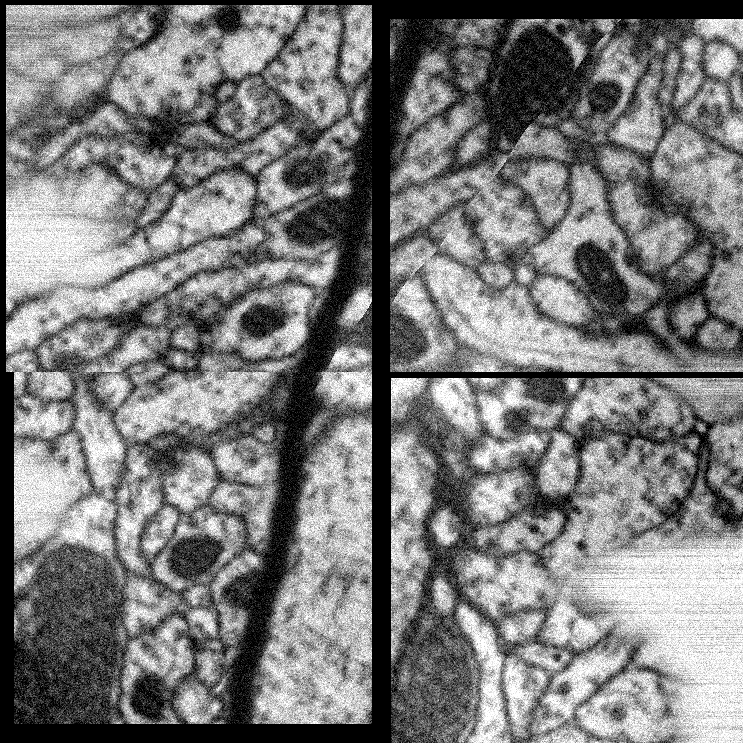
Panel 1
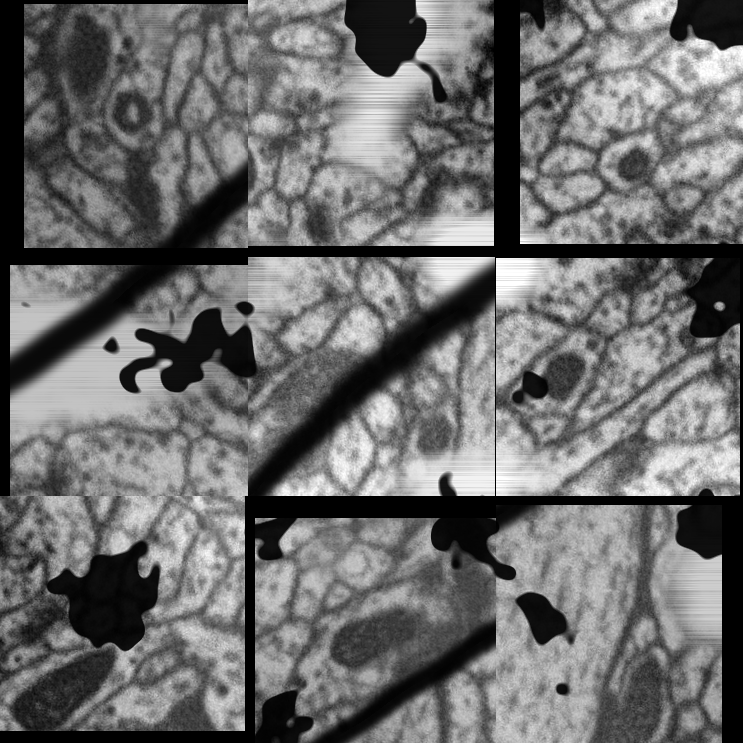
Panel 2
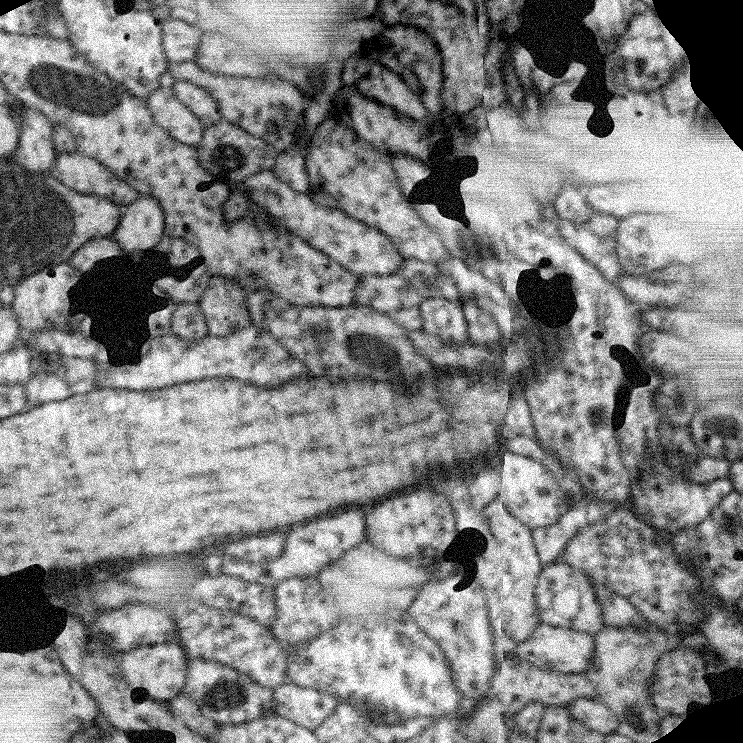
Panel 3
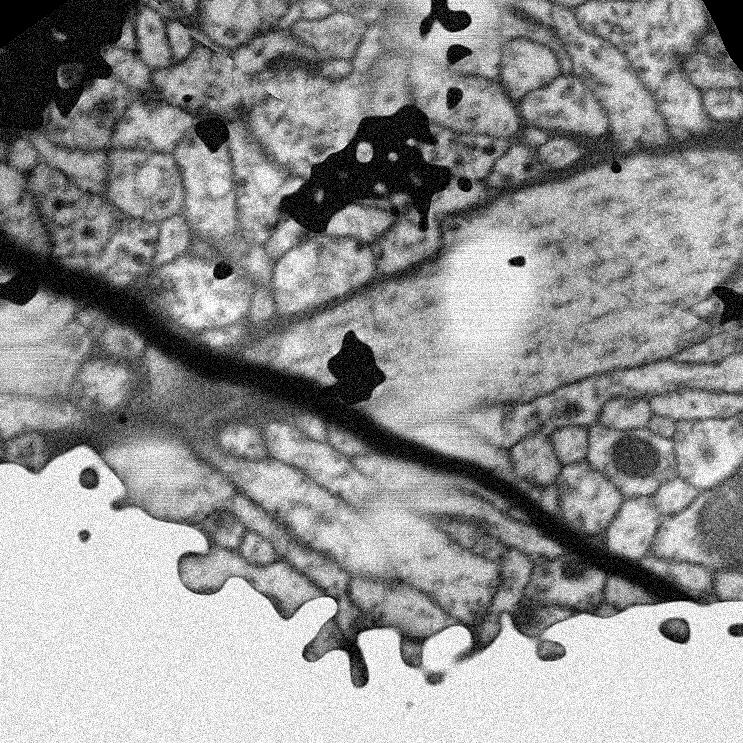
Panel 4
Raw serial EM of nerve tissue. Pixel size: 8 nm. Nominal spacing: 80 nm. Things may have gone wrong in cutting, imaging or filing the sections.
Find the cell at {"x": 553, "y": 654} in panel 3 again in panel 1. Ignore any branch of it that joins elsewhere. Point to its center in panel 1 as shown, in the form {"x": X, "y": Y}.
{"x": 717, "y": 336}

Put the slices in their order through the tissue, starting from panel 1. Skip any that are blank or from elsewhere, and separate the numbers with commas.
1, 2, 3, 4

